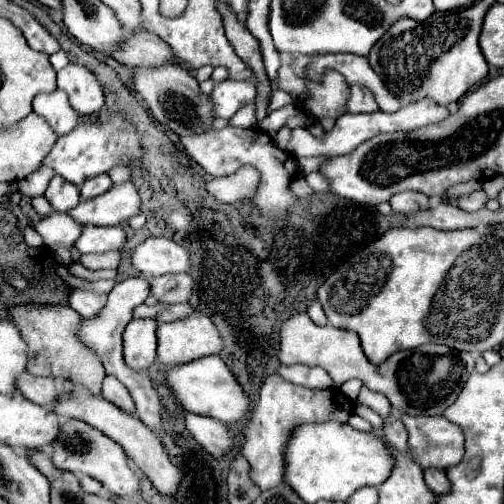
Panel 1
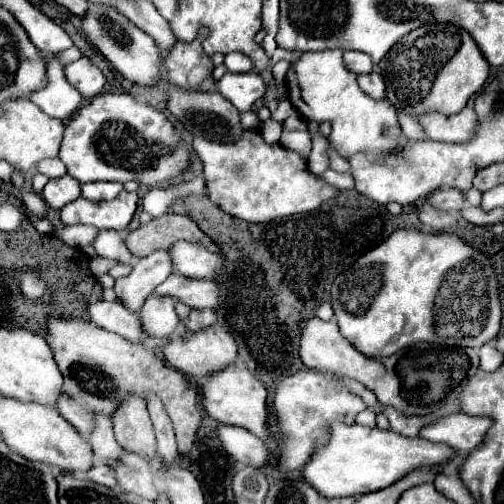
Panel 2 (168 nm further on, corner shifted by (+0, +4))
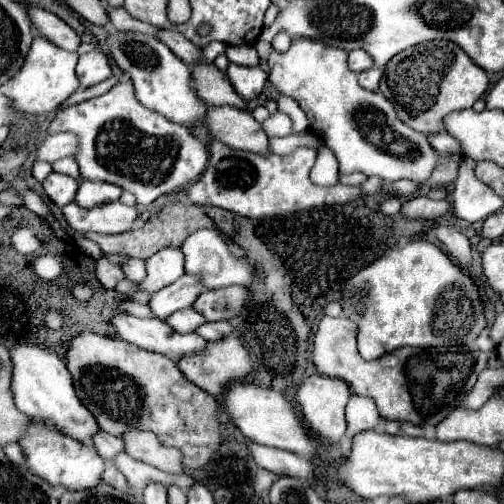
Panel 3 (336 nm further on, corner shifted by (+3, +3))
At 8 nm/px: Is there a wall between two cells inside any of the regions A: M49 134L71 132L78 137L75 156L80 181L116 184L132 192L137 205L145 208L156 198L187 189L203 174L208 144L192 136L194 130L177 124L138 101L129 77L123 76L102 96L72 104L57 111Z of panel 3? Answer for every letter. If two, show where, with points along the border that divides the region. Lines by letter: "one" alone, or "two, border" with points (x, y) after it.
A: one

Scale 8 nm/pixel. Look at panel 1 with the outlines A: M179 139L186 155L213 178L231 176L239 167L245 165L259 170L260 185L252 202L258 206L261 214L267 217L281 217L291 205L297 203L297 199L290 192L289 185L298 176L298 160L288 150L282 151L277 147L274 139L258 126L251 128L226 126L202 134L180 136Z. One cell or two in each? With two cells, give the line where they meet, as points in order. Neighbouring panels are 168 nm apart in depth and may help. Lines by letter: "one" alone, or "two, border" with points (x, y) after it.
A: one

